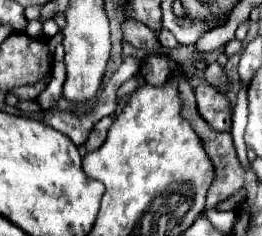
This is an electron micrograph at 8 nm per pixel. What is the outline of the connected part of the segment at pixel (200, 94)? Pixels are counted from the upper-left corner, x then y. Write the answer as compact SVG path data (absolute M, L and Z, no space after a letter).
M200 84L194 88L196 94L196 106L200 116L216 130L216 132L224 132L230 130L230 102L216 92L214 86L210 84Z

